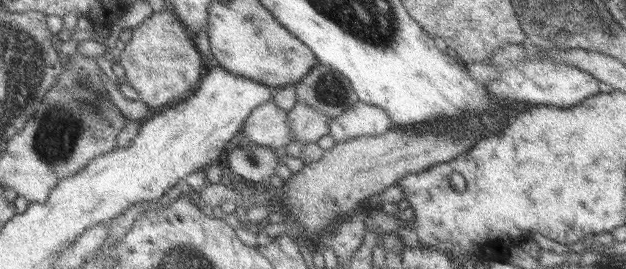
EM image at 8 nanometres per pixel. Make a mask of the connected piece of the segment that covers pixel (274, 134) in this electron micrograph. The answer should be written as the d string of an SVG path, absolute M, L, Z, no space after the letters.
M273 101L257 107L245 121L243 140L254 142L261 147L283 148L292 139L288 116Z

